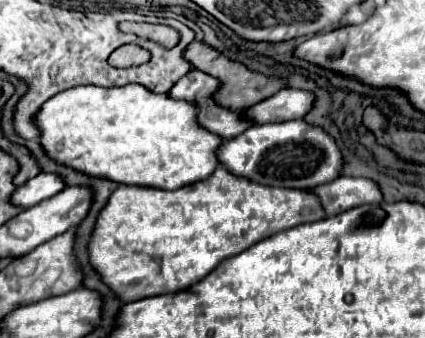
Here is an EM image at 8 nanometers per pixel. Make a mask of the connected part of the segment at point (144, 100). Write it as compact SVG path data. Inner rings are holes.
M126 84L118 88L78 86L70 88L46 104L36 116L42 130L42 146L60 164L72 166L84 174L96 178L108 178L120 184L154 186L162 190L182 188L200 182L220 166L218 148L226 142L218 134L210 134L198 120L198 106L188 100L174 100L170 94L156 94L138 84Z

